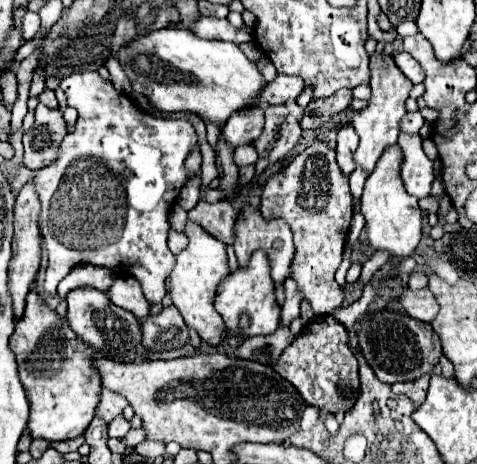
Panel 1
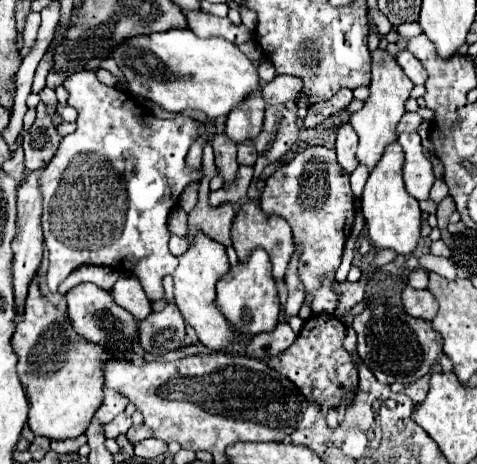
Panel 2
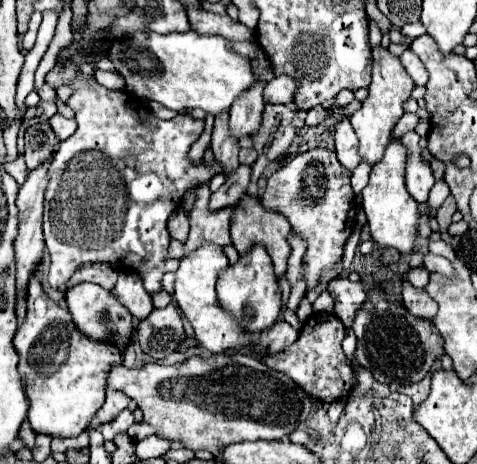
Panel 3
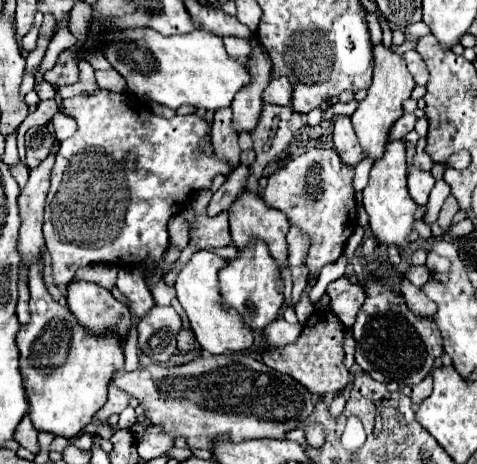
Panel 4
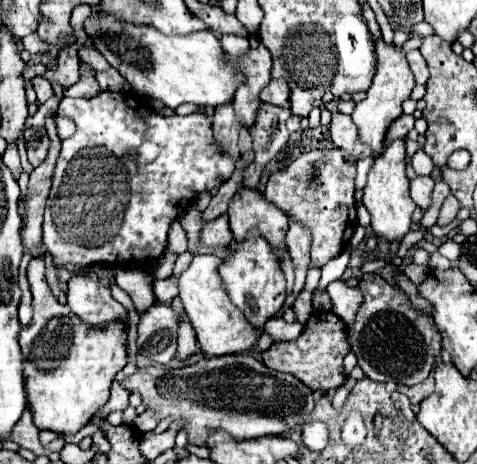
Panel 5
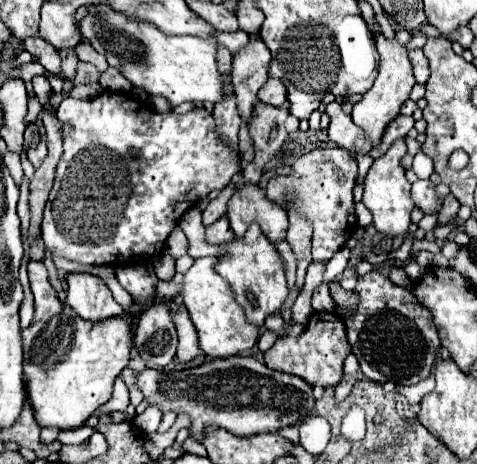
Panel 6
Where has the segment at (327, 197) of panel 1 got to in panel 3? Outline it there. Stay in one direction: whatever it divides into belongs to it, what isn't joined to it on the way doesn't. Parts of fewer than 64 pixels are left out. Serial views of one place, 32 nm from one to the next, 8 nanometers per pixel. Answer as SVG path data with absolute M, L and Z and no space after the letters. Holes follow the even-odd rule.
M312 148L276 170L268 178L268 186L262 194L264 208L282 212L296 234L308 242L308 250L302 260L308 290L318 284L324 268L336 266L342 260L344 244L356 226L356 206L350 176L352 172L338 162L334 150ZM324 290L312 306L314 306L314 310L316 310L316 312L332 312L332 308L334 308L334 300L332 300L330 292L328 292L328 290Z

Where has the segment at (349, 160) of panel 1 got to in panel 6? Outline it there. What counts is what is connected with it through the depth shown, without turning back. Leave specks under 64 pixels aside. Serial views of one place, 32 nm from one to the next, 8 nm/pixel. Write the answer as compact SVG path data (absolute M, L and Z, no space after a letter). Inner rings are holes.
M332 102L326 106L326 112L330 116L330 126L328 126L328 136L332 142L336 142L340 148L346 148L348 152L370 152L370 144L366 140L366 134L360 126L352 122L352 116L342 110L338 102Z

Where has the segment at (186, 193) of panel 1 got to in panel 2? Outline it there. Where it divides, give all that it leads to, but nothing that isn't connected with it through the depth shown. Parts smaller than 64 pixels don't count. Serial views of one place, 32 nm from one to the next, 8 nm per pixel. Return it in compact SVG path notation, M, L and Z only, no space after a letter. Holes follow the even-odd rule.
M199 182L190 183L180 196L179 207L189 213L195 207L198 200Z

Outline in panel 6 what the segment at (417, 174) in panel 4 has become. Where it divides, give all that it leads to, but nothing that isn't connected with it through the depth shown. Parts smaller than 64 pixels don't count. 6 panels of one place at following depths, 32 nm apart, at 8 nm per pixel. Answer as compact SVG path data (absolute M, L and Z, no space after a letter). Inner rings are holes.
M416 180L412 184L412 200L424 214L438 214L442 210L442 198L436 196L430 180Z

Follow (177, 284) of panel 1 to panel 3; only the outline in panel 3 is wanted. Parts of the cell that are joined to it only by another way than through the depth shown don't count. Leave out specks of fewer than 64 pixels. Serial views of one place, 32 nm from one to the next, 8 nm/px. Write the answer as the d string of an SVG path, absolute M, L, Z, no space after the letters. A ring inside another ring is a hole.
M206 242L198 250L194 250L188 258L180 260L180 268L176 270L176 286L174 286L174 298L178 300L184 316L190 320L198 344L202 344L212 354L226 352L230 348L242 348L252 344L252 334L246 332L238 320L224 312L224 308L218 304L216 294L216 280L218 274L228 266L228 258L222 254L222 248L216 244Z

